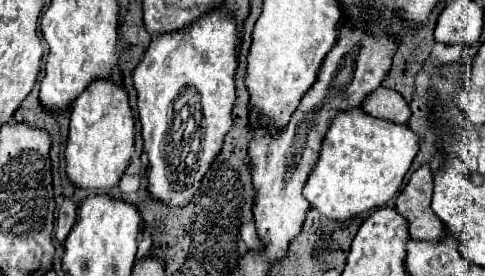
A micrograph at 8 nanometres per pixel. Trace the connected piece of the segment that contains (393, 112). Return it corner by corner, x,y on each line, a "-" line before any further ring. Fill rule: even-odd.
377,88
373,94
369,94
361,108
375,118
391,120
397,124
407,124
409,116
411,116
411,110
409,110
407,102
403,100
403,96
395,90
387,90
387,88

